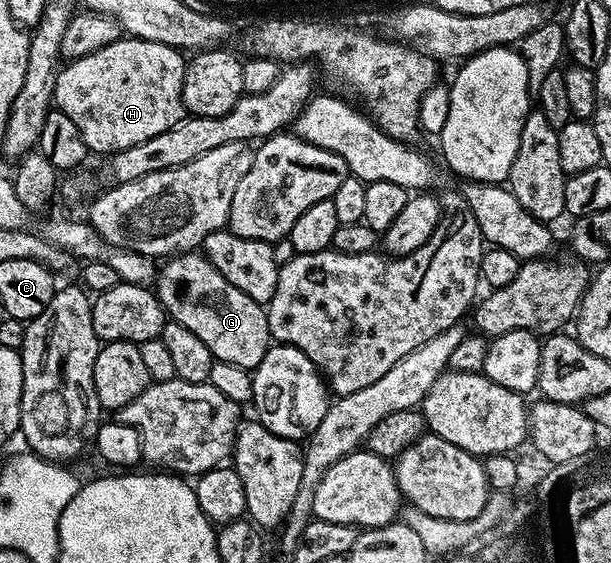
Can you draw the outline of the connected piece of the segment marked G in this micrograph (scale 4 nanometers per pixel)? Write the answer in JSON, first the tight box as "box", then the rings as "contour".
{"box":[153,252,273,372],"contour":[[[199,252],[168,257],[158,267],[153,289],[170,321],[181,324],[209,348],[216,362],[228,362],[250,372],[265,360],[265,352],[273,344],[264,303],[249,300],[241,288],[233,288],[213,264]]]}

